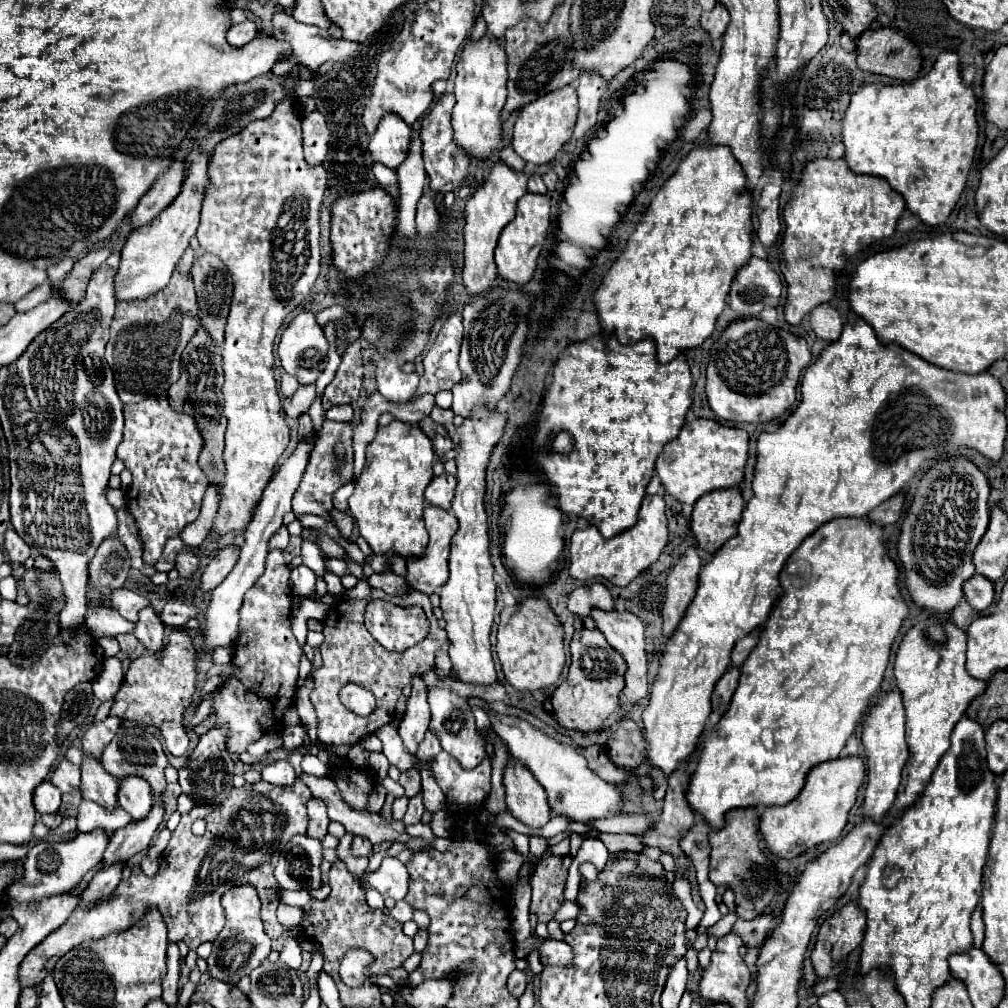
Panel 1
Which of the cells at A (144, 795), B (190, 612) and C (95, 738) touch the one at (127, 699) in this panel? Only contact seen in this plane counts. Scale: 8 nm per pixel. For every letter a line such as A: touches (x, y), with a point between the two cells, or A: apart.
A: apart
B: touches (174, 627)
C: touches (117, 718)

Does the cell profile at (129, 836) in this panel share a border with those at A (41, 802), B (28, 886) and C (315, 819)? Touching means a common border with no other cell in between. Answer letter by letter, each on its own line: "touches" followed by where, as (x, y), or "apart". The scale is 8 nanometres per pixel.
A: apart
B: touches (106, 848)
C: apart

